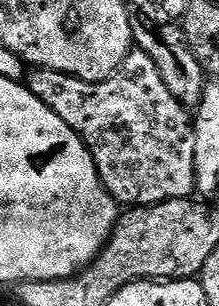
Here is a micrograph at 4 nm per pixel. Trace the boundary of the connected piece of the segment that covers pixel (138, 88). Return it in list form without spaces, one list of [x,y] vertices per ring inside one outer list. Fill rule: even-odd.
[[[149,66],[142,67],[133,75],[130,71],[119,69],[114,74],[109,75],[104,81],[99,83],[79,83],[77,81],[62,81],[58,88],[55,89],[50,84],[51,76],[41,69],[31,70],[30,84],[28,90],[35,99],[41,99],[46,104],[47,108],[53,114],[58,116],[58,121],[61,126],[77,133],[79,139],[85,145],[86,150],[89,151],[92,160],[92,167],[98,170],[98,175],[102,178],[102,183],[106,186],[106,191],[118,203],[126,203],[127,208],[133,209],[135,207],[154,207],[158,203],[167,203],[173,199],[190,199],[196,191],[196,184],[194,181],[194,144],[191,136],[188,134],[188,119],[186,123],[186,115],[183,104],[175,99],[174,94],[166,88],[166,82],[162,79],[162,74],[156,69],[151,69]]]

